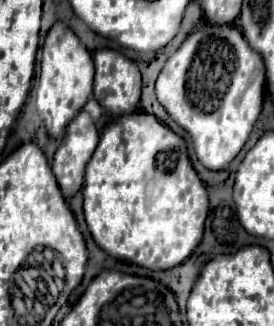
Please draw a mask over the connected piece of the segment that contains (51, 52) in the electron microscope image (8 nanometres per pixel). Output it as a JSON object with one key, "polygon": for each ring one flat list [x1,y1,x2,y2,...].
{"polygon":[[60,21,54,23,42,47,42,71,40,71,40,87,36,95,38,113,42,115,44,125,52,137,56,139,64,137,66,125,86,105,92,93,93,79,94,63,88,49,80,43,80,39,70,27,66,27]]}

